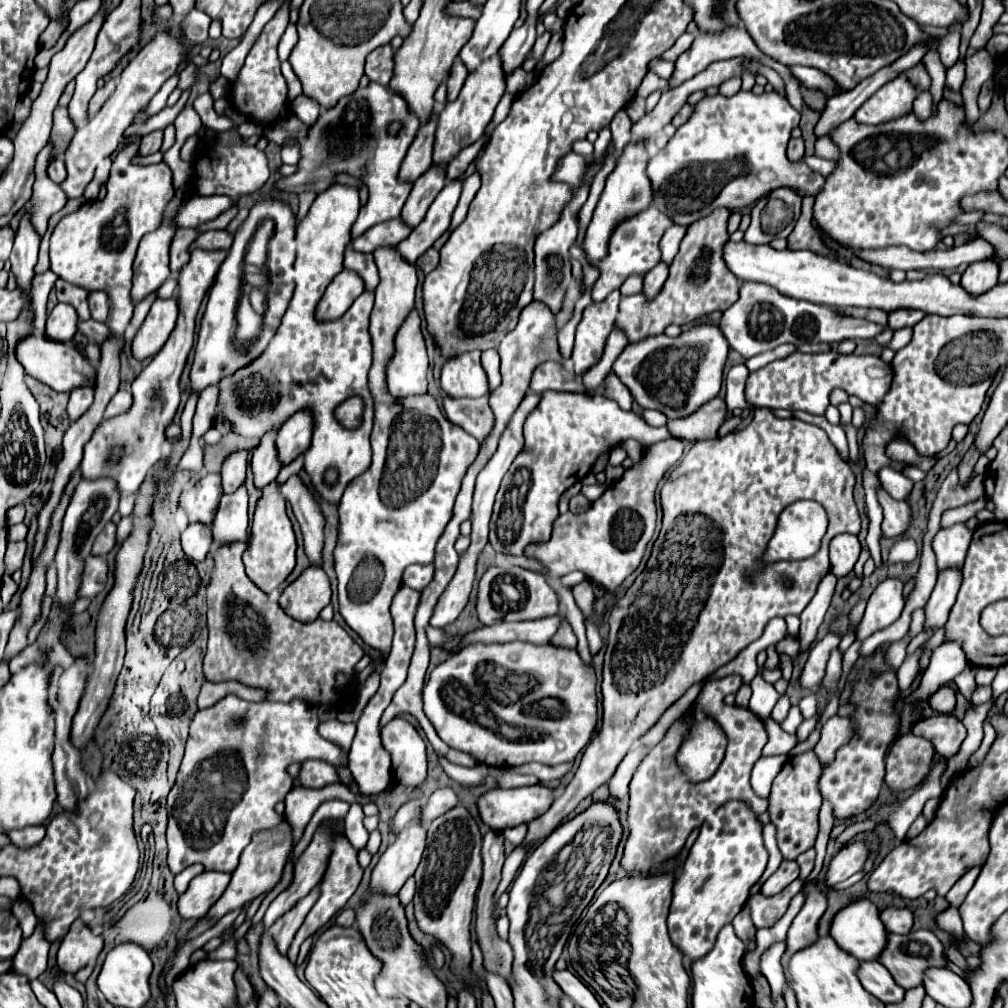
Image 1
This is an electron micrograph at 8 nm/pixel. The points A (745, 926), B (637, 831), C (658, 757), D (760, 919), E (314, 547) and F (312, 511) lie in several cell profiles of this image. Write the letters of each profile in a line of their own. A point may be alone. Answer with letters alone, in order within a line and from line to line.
A
B C
D
E F

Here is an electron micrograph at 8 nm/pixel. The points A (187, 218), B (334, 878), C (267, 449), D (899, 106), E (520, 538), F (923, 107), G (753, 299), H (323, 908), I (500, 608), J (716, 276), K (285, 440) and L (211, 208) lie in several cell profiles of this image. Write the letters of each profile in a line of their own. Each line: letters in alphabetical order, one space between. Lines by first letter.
A L
B H
C
D
E
F
G
I
J
K

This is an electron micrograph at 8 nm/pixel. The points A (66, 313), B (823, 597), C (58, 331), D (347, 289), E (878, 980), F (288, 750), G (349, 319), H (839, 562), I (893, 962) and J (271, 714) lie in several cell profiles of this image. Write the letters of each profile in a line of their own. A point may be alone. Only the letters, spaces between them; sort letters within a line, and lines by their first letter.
A C
B
D
E
F J
G
H
I

